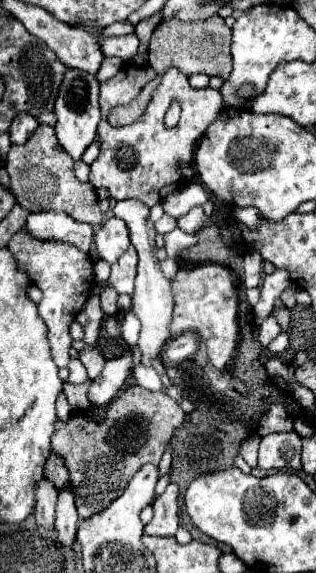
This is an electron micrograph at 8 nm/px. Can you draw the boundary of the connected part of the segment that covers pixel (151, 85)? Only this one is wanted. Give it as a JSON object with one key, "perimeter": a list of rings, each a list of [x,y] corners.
{"perimeter":[[[212,16],[204,22],[164,22],[160,24],[150,38],[150,52],[148,52],[148,64],[156,70],[156,78],[144,86],[144,90],[138,94],[134,102],[128,106],[122,106],[122,112],[144,112],[156,86],[160,84],[160,78],[164,78],[164,70],[178,68],[182,74],[214,74],[220,78],[228,78],[232,70],[232,56],[230,56],[230,44],[232,44],[232,30],[226,26],[224,18]]]}

